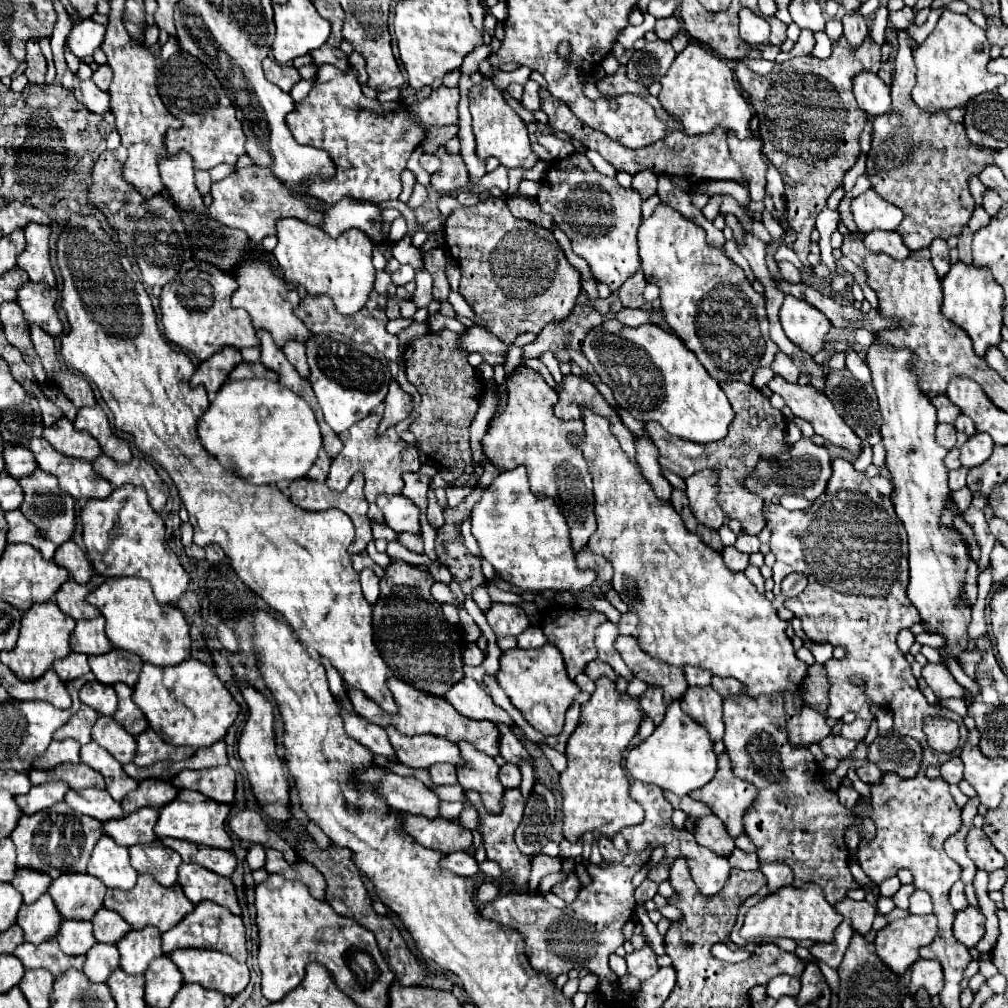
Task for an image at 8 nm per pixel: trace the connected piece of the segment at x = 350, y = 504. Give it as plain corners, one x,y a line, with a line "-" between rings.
351,483
343,493
333,493
333,499
331,503
327,503
327,507
337,507
351,517
357,529
357,537
353,545
349,545
349,553
351,555
363,553
367,543
373,541
373,533
371,533
371,521
367,517
367,499
363,495
361,485

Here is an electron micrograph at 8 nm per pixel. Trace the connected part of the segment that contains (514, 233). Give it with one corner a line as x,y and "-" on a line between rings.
491,197
487,201
479,201
473,207
455,209
445,221
445,243
453,261
461,269
459,293
471,305
473,313
483,319
485,329
507,345
511,345
521,333
539,333
547,323
559,323
567,319
581,291
581,275
565,259
553,233
537,225
517,229
519,225
525,225
525,221
515,219
507,203

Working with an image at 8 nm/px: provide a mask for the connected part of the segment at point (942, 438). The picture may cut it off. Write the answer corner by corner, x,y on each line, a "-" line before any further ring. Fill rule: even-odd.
939,423
937,429
935,429
935,439
939,445
943,445
947,451
951,451
957,443
957,437
955,437
955,427
953,425
945,425
945,423

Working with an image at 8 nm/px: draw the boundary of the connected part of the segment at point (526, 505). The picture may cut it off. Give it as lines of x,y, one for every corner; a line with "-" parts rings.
517,467
513,471
501,473
495,481
485,489
481,501
473,507
471,533
479,543
483,559
487,559
495,571
509,585
519,587
521,591
581,591
595,581
595,571
579,571
575,563
575,553
569,539
567,521
551,497
535,497
529,489
525,467

